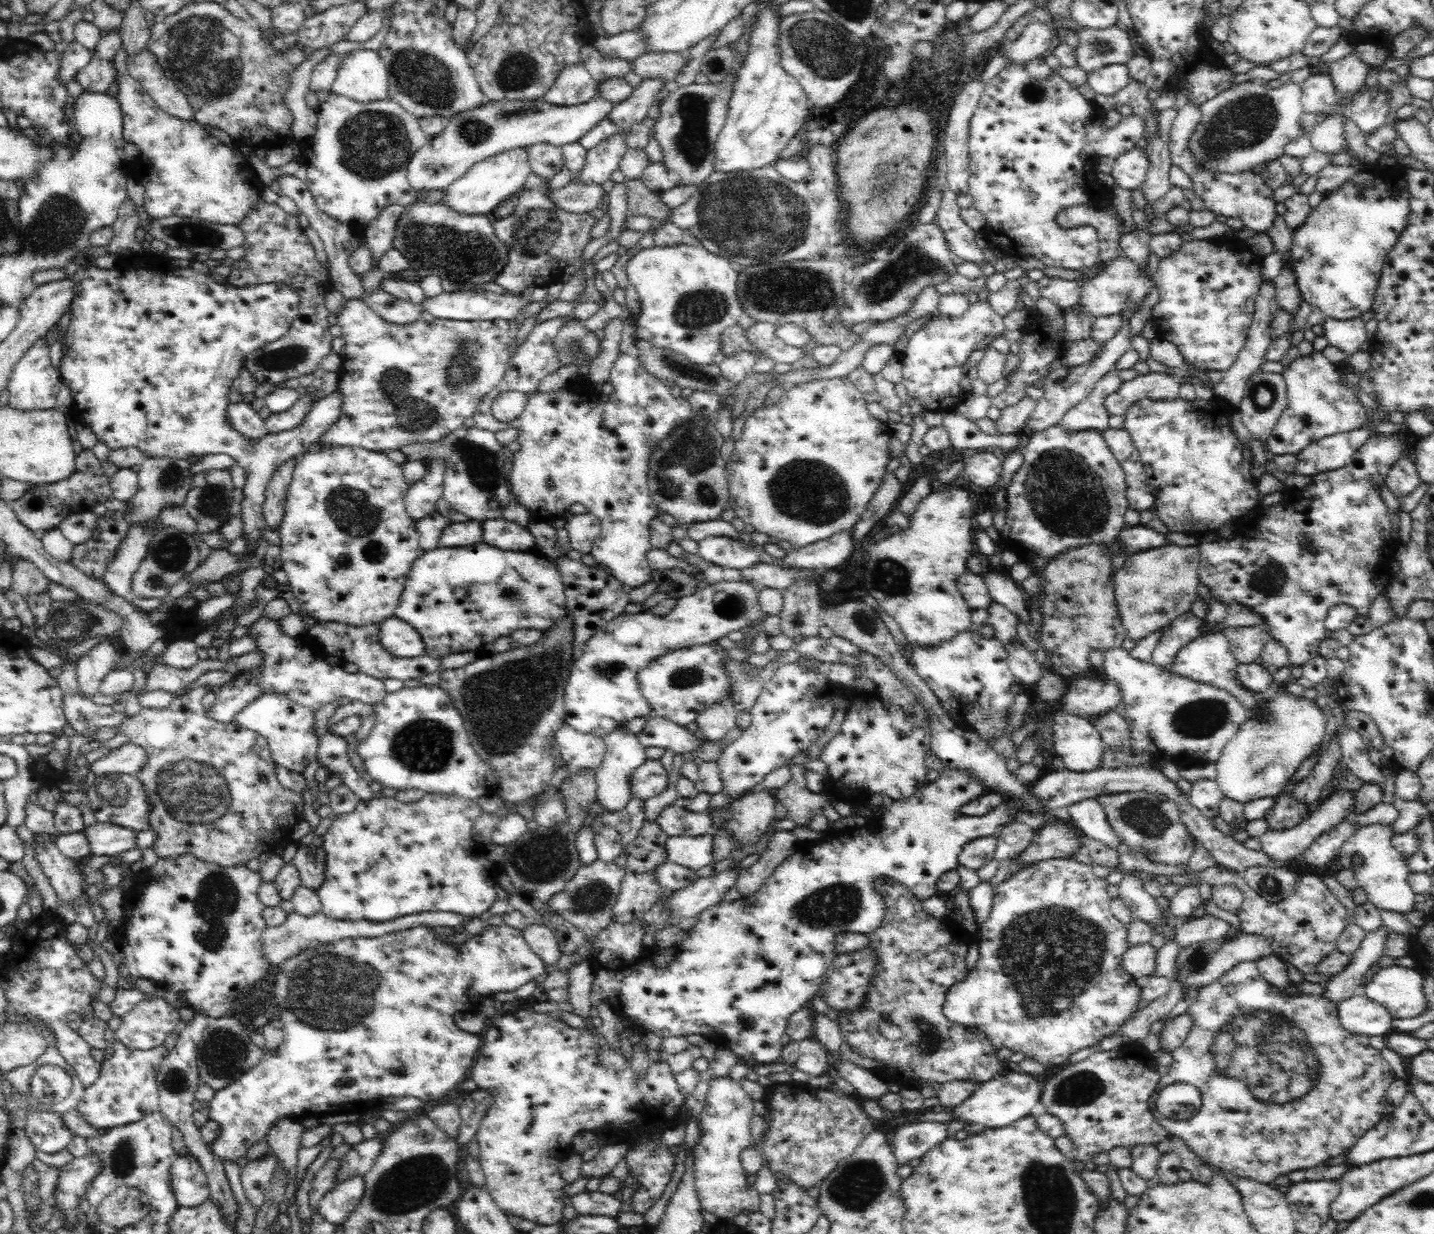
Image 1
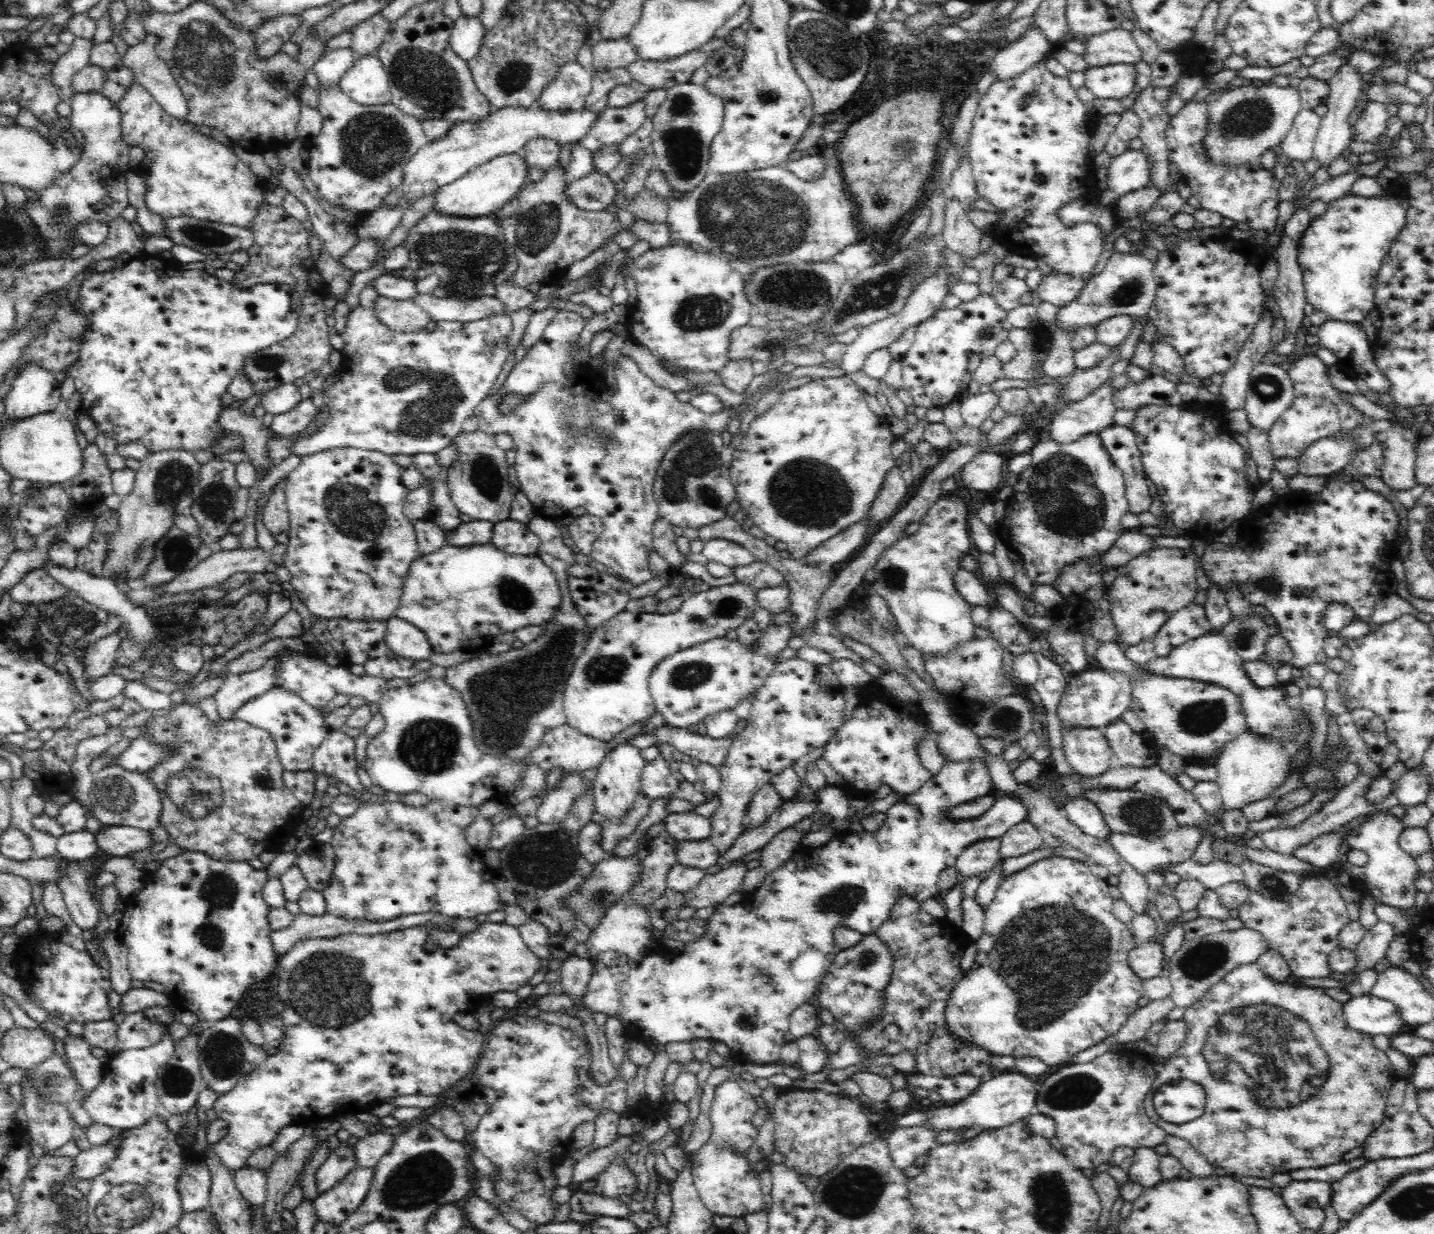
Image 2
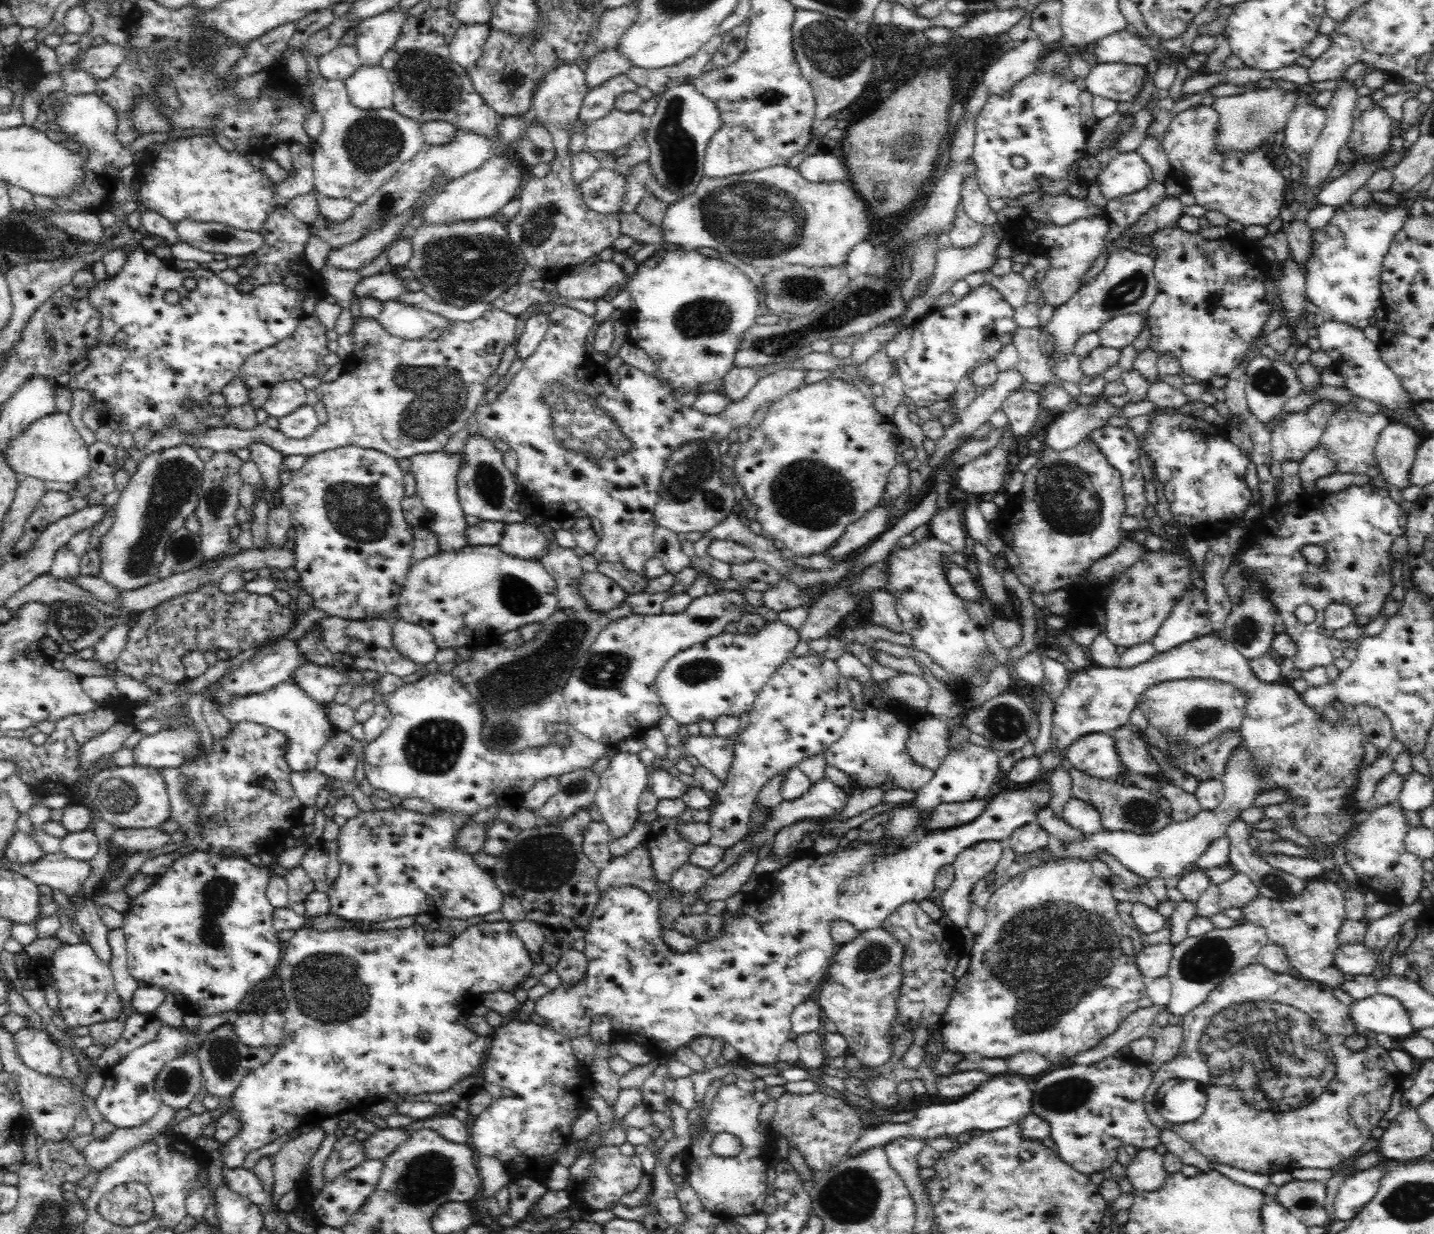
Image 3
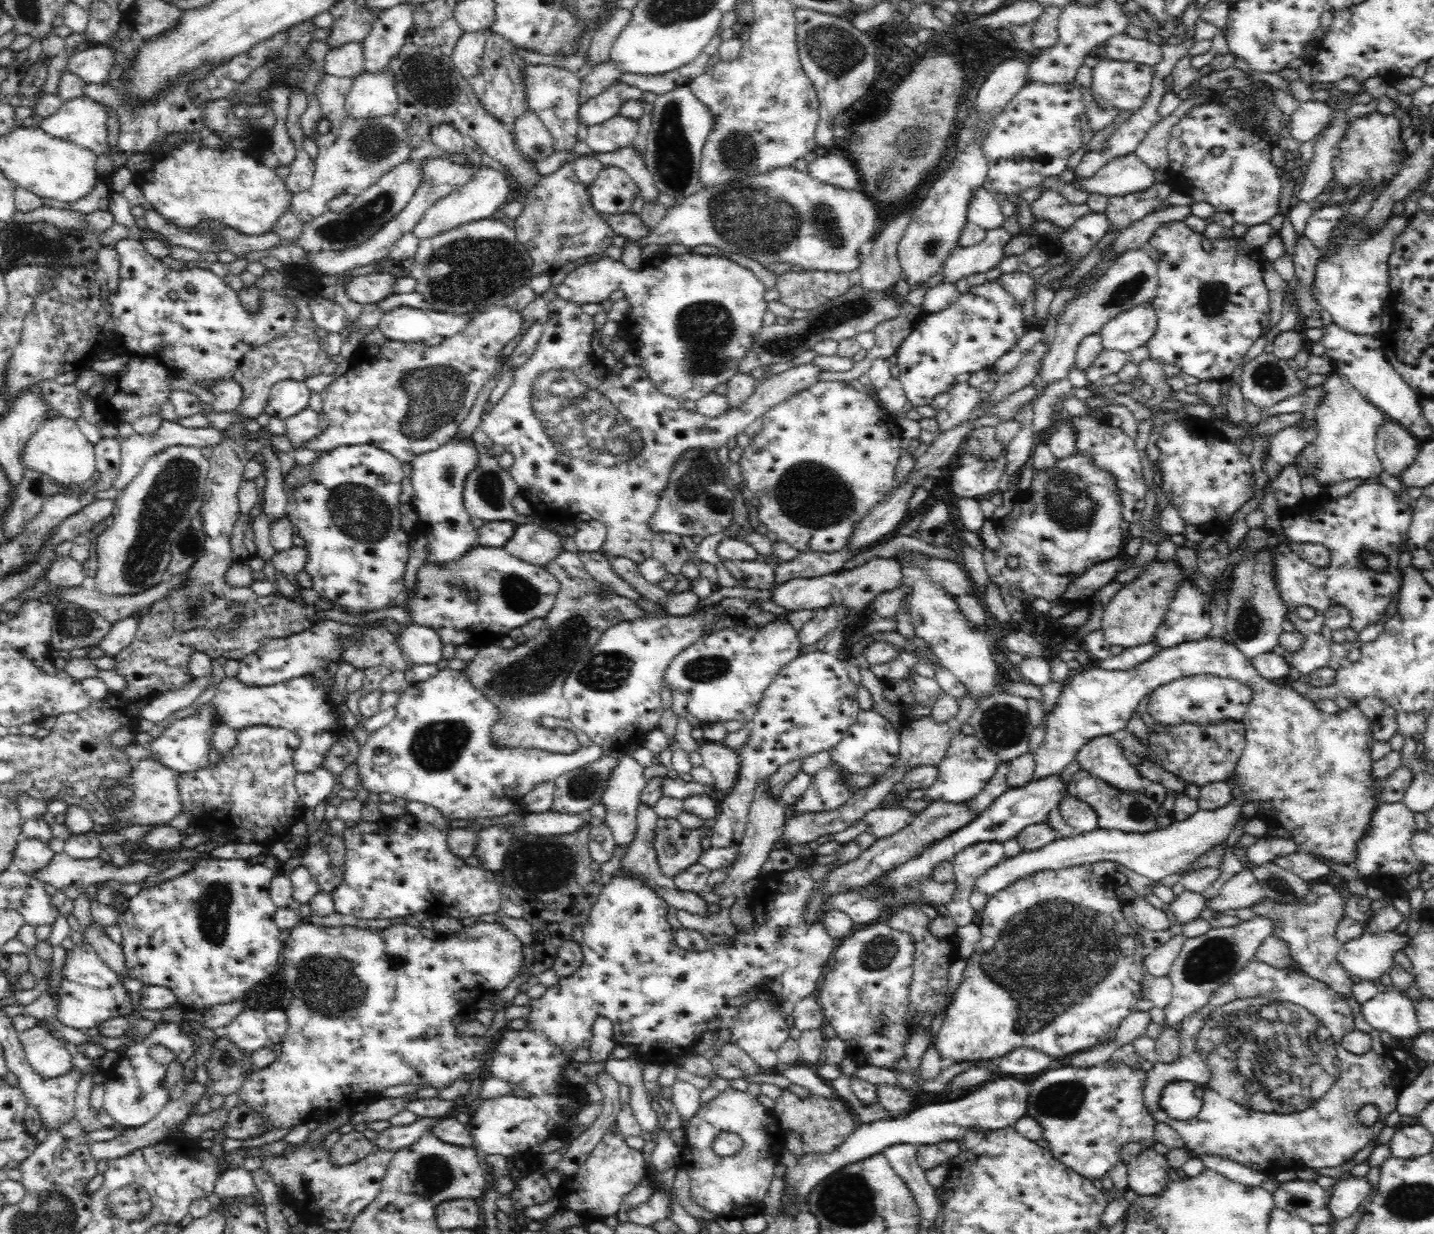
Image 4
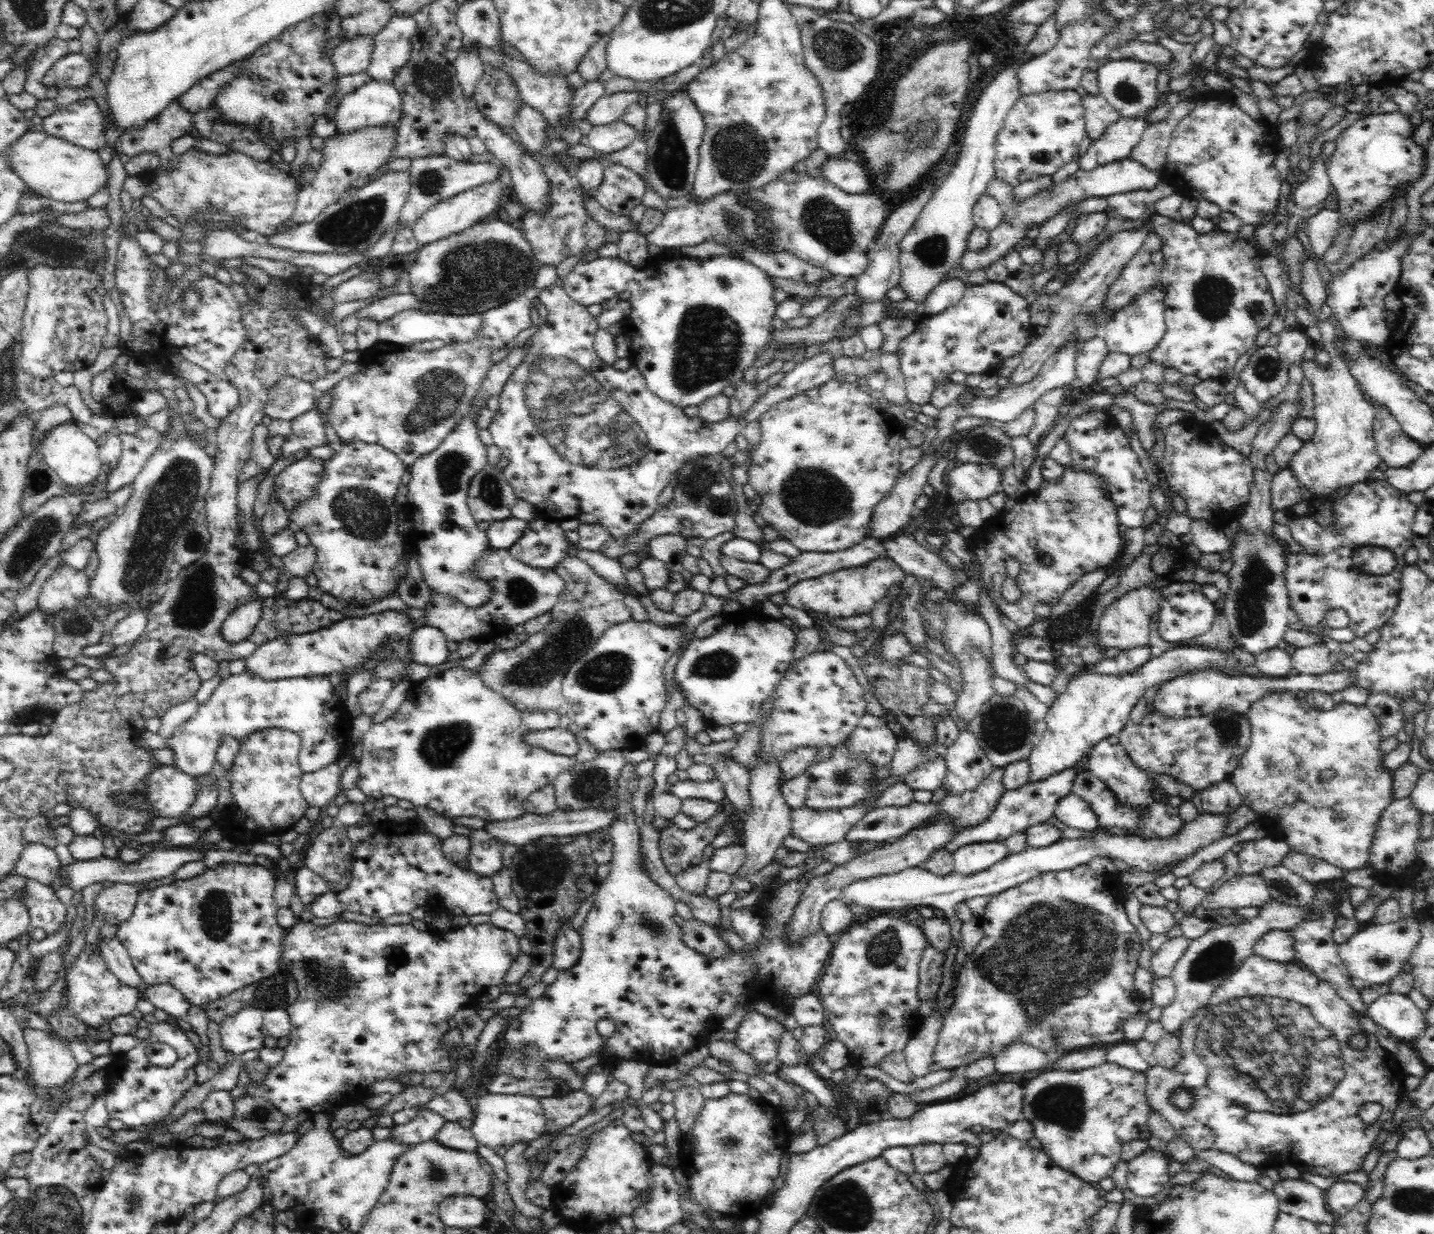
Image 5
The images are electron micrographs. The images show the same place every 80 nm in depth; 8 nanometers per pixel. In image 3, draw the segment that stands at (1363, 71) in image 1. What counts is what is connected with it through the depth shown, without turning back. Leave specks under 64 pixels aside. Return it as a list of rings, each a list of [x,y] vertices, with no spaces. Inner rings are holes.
[[[1344,75],[1336,82],[1336,88],[1332,91],[1332,98],[1325,110],[1325,122],[1320,136],[1316,139],[1315,145],[1312,147],[1308,164],[1308,180],[1307,188],[1322,182],[1328,178],[1330,170],[1334,168],[1334,164],[1338,159],[1340,148],[1347,145],[1348,138],[1353,129],[1355,121],[1355,107],[1358,94],[1356,93],[1356,84],[1354,81],[1347,80]]]

